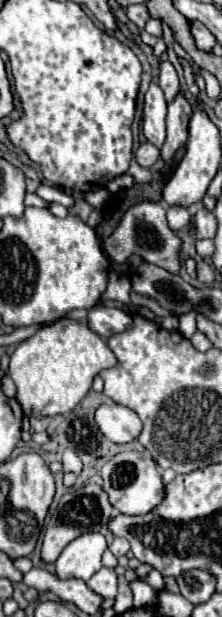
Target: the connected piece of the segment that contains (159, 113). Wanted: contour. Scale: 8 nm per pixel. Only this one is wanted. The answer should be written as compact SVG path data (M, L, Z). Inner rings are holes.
M152 83L146 93L142 131L144 131L144 137L158 149L164 145L166 141L166 99L164 99L162 89L156 83Z

